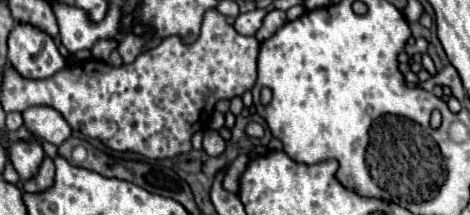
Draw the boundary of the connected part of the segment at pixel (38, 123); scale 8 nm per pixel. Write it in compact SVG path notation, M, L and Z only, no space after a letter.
M31 106L23 112L23 120L29 132L45 138L55 146L63 144L71 136L71 126L51 106Z

